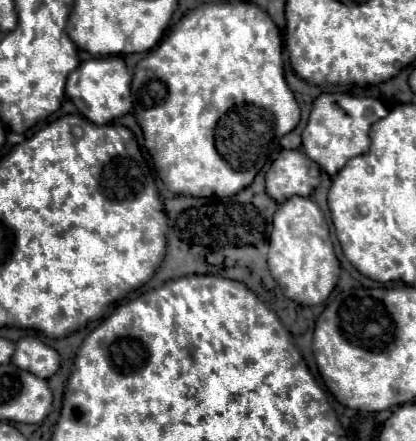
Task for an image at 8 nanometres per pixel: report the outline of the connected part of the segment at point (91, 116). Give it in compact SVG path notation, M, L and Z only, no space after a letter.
M121 56L109 58L91 58L73 70L67 78L65 94L79 108L79 112L93 124L109 124L115 118L121 118L131 112L131 74Z

